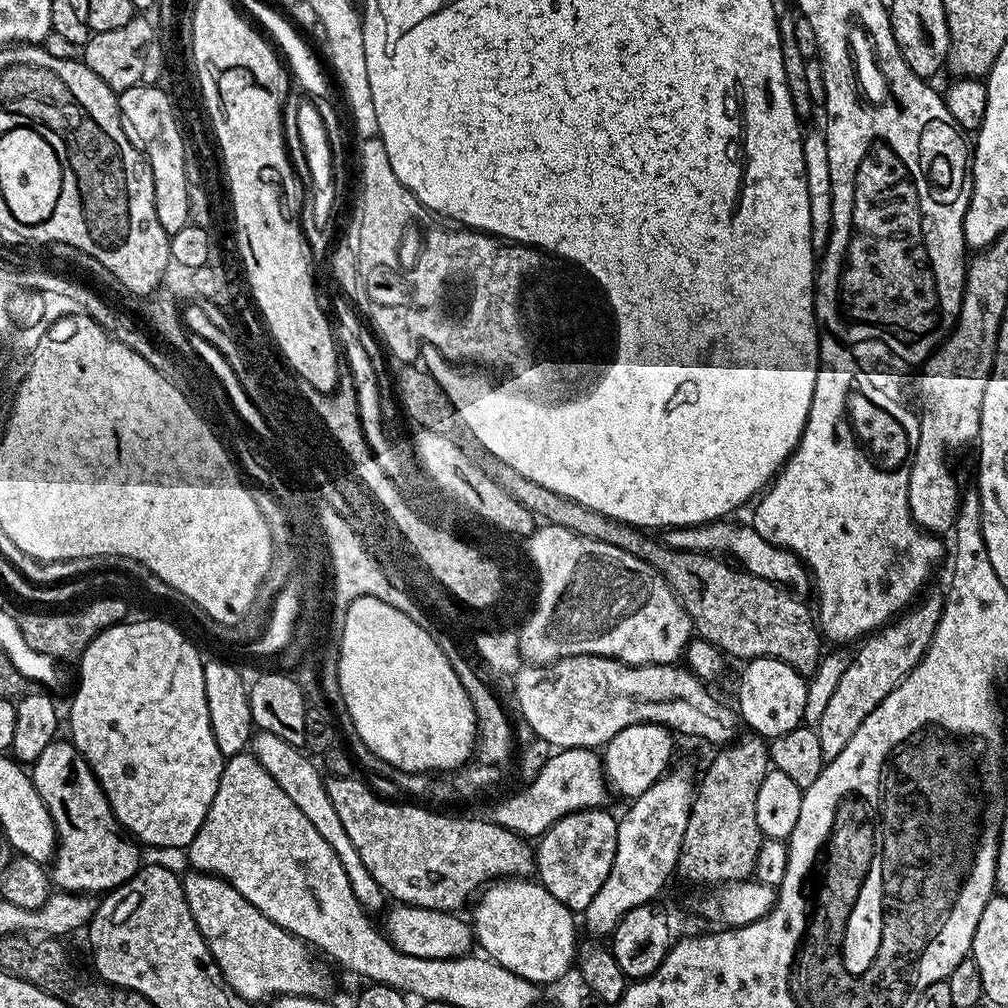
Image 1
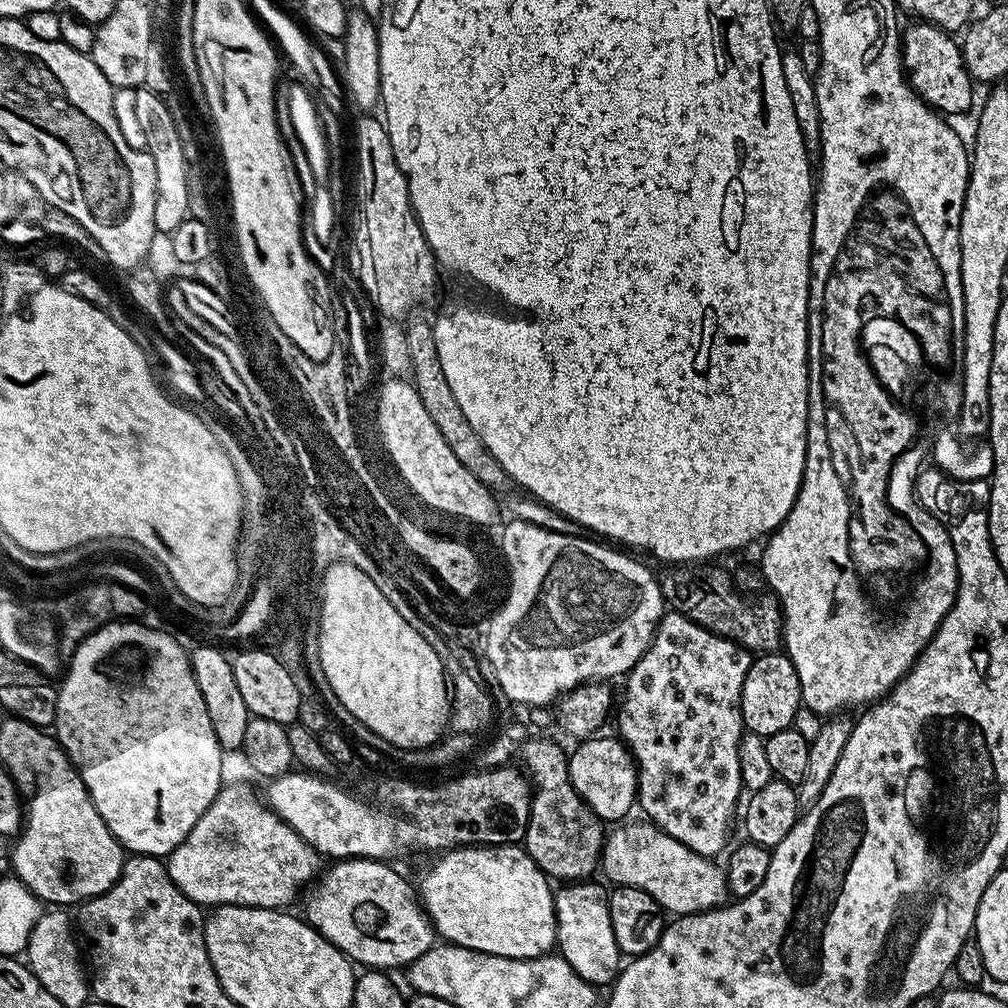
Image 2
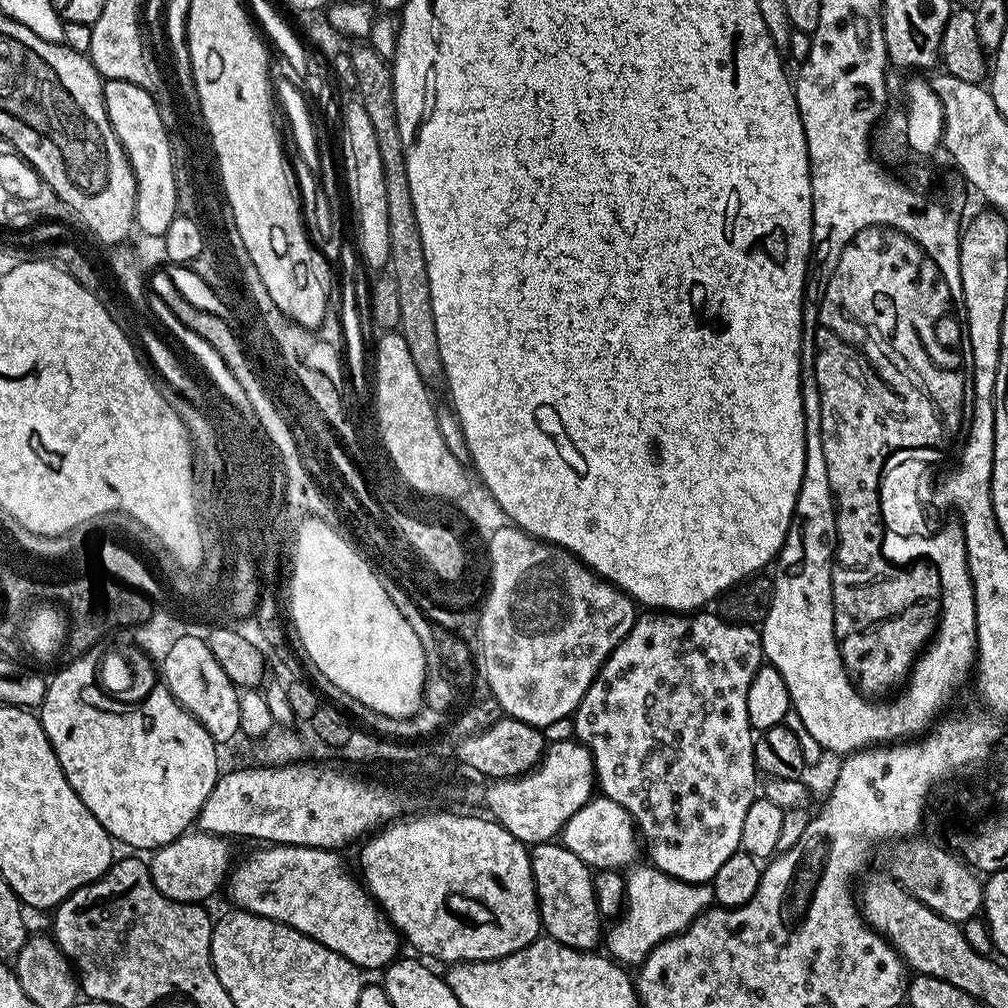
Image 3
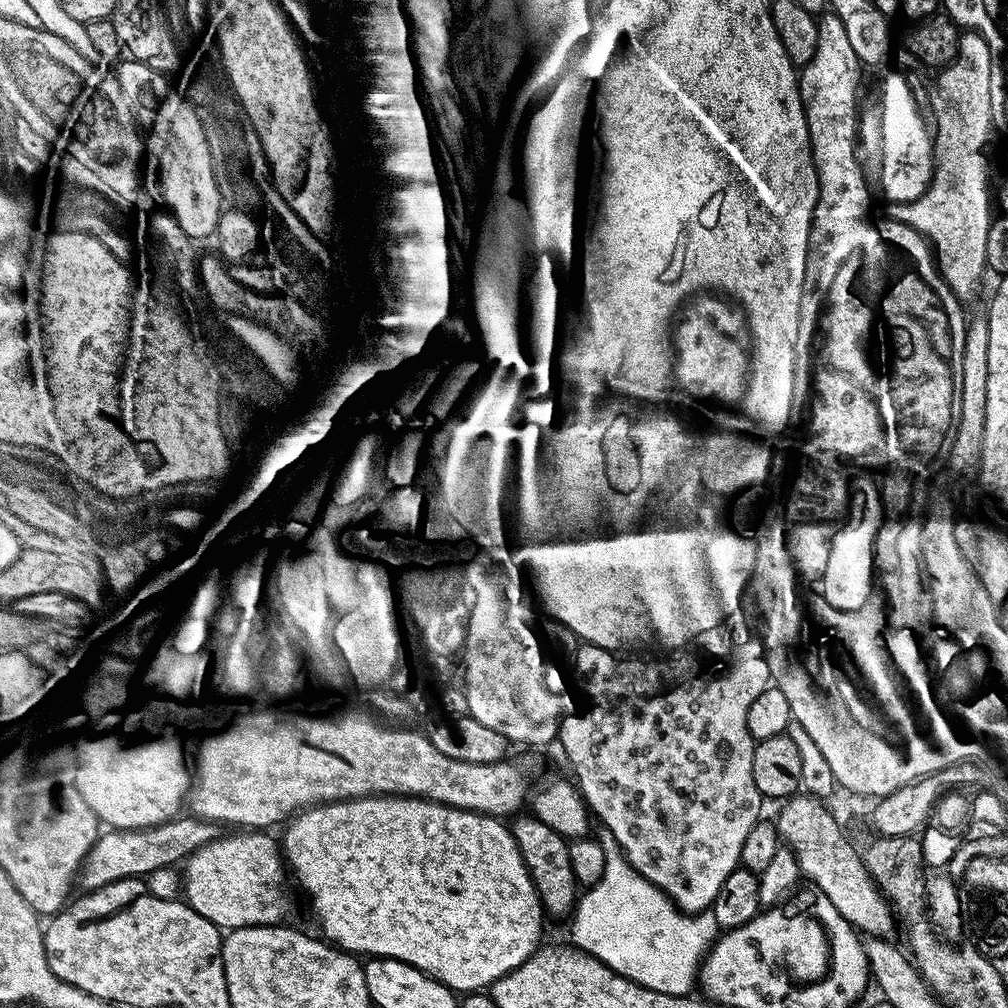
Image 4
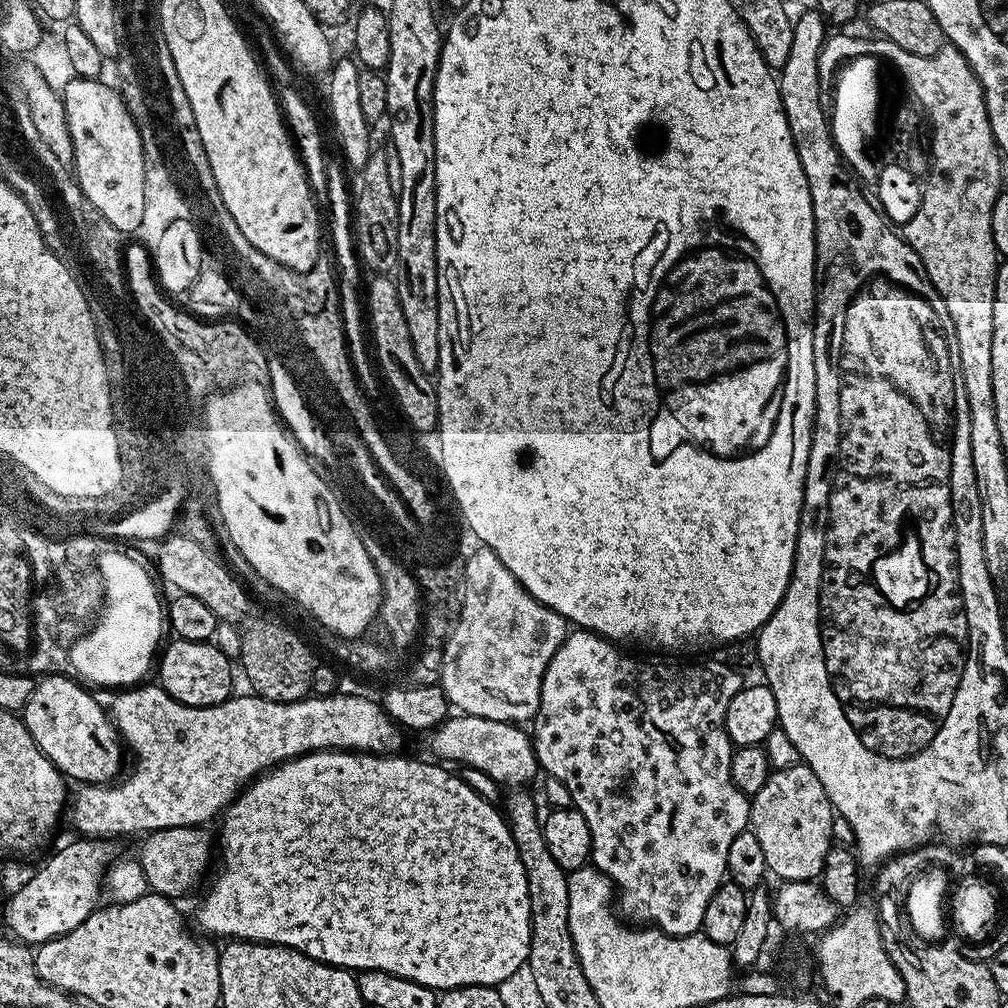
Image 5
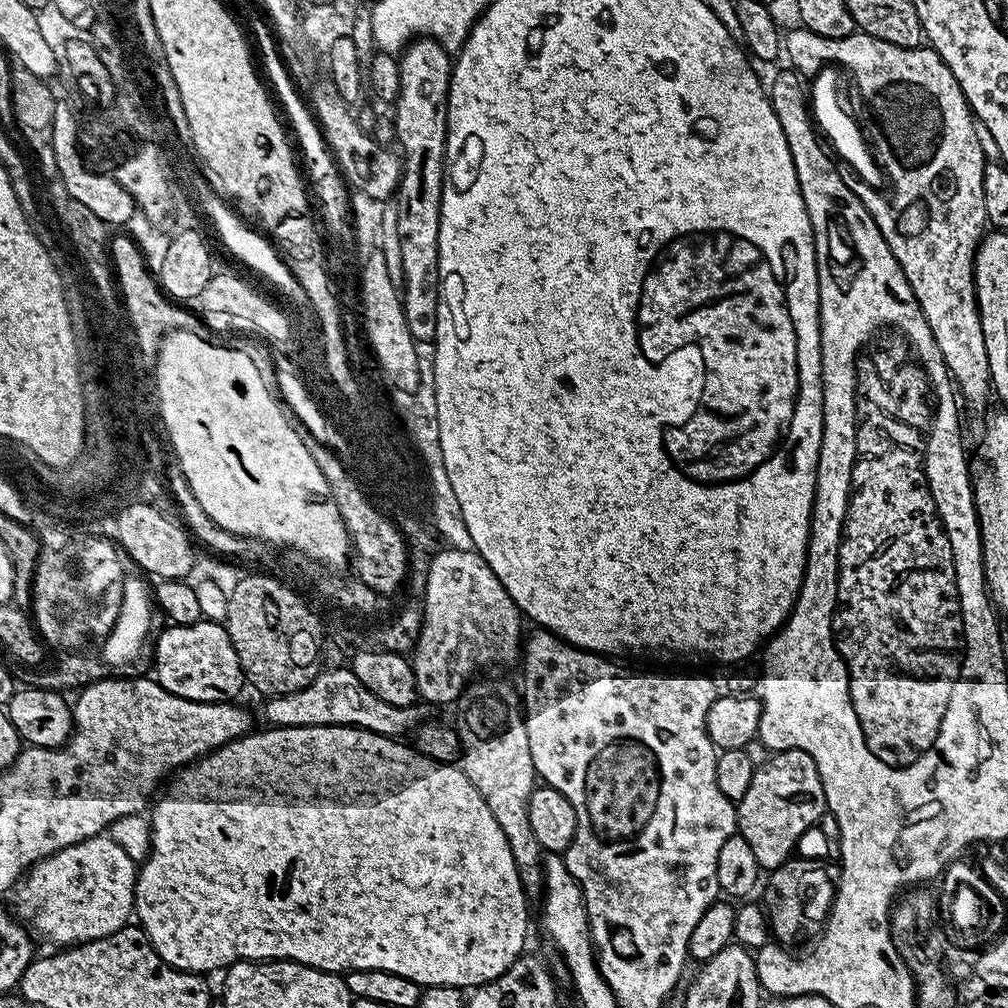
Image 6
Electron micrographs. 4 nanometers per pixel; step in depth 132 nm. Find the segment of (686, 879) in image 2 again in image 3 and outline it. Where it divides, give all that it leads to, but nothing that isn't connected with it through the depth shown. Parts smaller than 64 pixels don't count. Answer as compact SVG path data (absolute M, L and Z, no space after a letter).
M602 794L593 795L586 806L582 806L582 810L578 810L568 819L564 824L562 843L574 854L578 854L578 858L582 858L582 862L593 870L627 869L637 863L636 855L639 852L641 855L642 852L636 821L632 815L622 806L618 806L618 802Z

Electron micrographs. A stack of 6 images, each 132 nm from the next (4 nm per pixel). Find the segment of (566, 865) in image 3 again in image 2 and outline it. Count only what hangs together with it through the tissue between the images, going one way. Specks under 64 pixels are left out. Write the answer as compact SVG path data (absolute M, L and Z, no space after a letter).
M564 882L555 889L552 901L556 911L556 943L559 955L566 962L570 962L572 969L590 985L605 986L615 981L622 967L622 953L618 942L614 938L614 925L610 923L610 910L608 909L608 892L605 885L592 884L593 882Z

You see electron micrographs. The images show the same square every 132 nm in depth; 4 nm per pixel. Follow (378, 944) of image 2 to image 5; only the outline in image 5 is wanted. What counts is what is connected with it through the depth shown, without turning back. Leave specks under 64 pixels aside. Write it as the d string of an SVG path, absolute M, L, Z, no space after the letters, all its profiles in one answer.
M203 827L167 828L149 832L139 841L138 859L146 874L149 889L157 896L177 898L184 896L204 876L208 868L208 847L213 847L214 840L204 833Z

